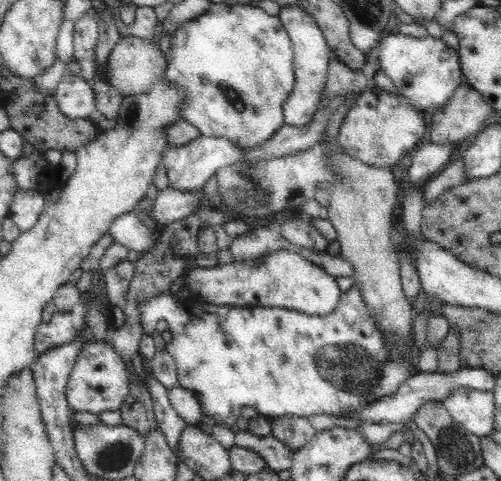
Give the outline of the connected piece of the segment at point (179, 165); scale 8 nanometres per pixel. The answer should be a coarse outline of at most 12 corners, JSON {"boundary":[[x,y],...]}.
{"boundary":[[200,136],[162,156],[169,186],[203,188],[243,152],[227,138]]}

